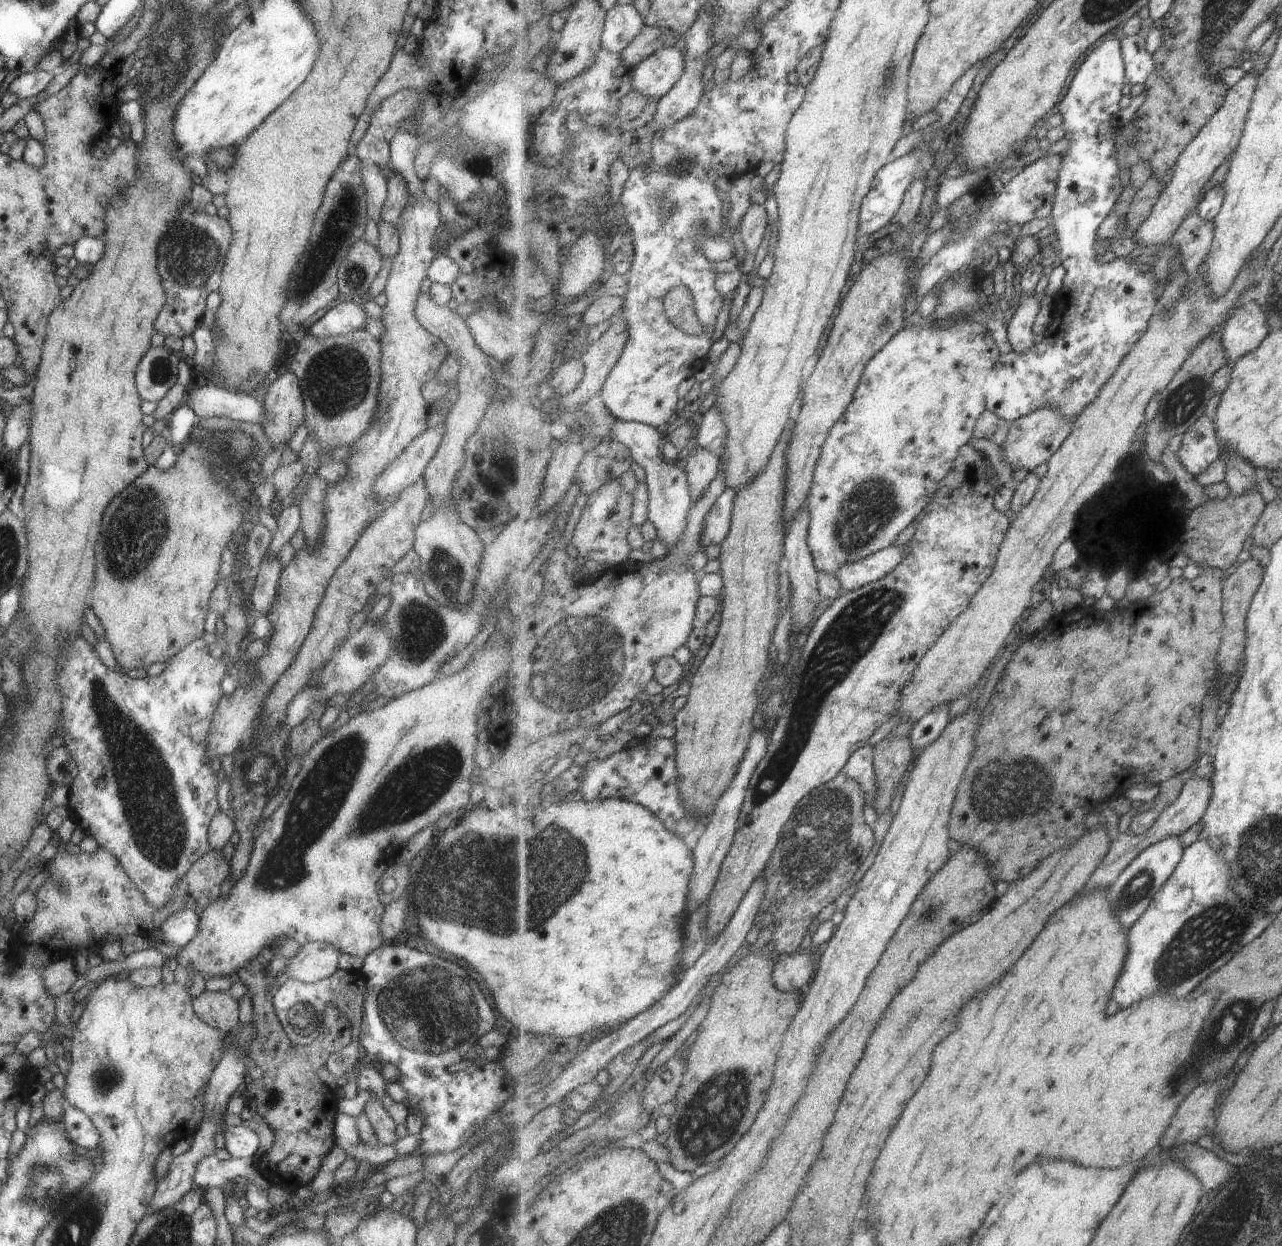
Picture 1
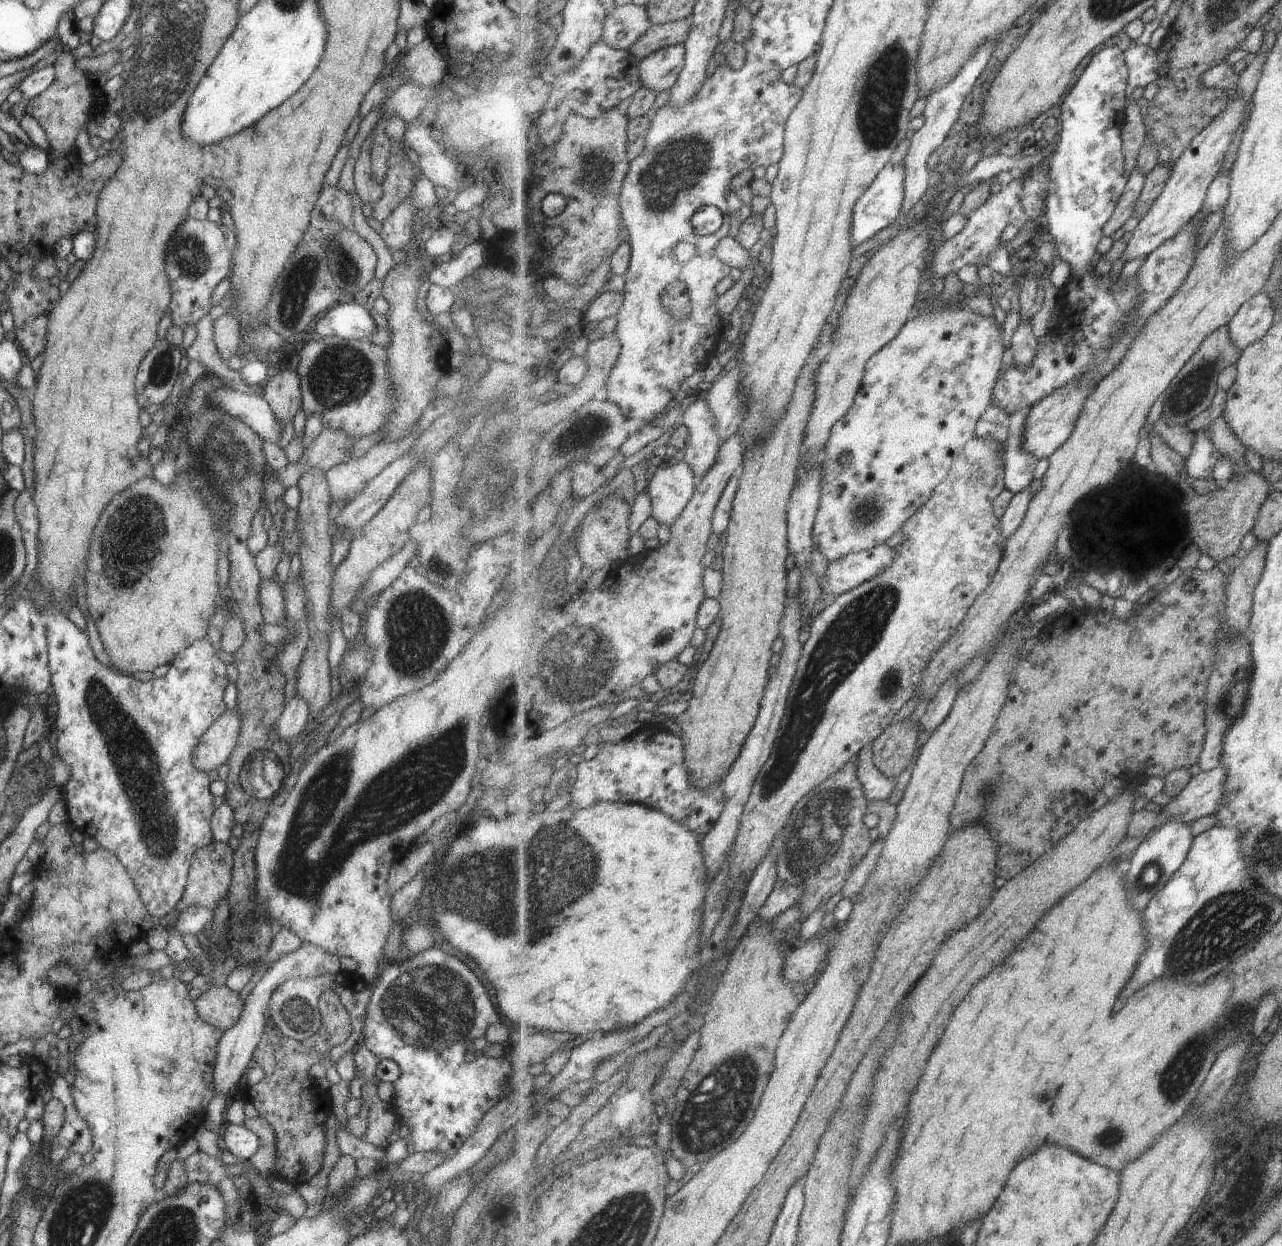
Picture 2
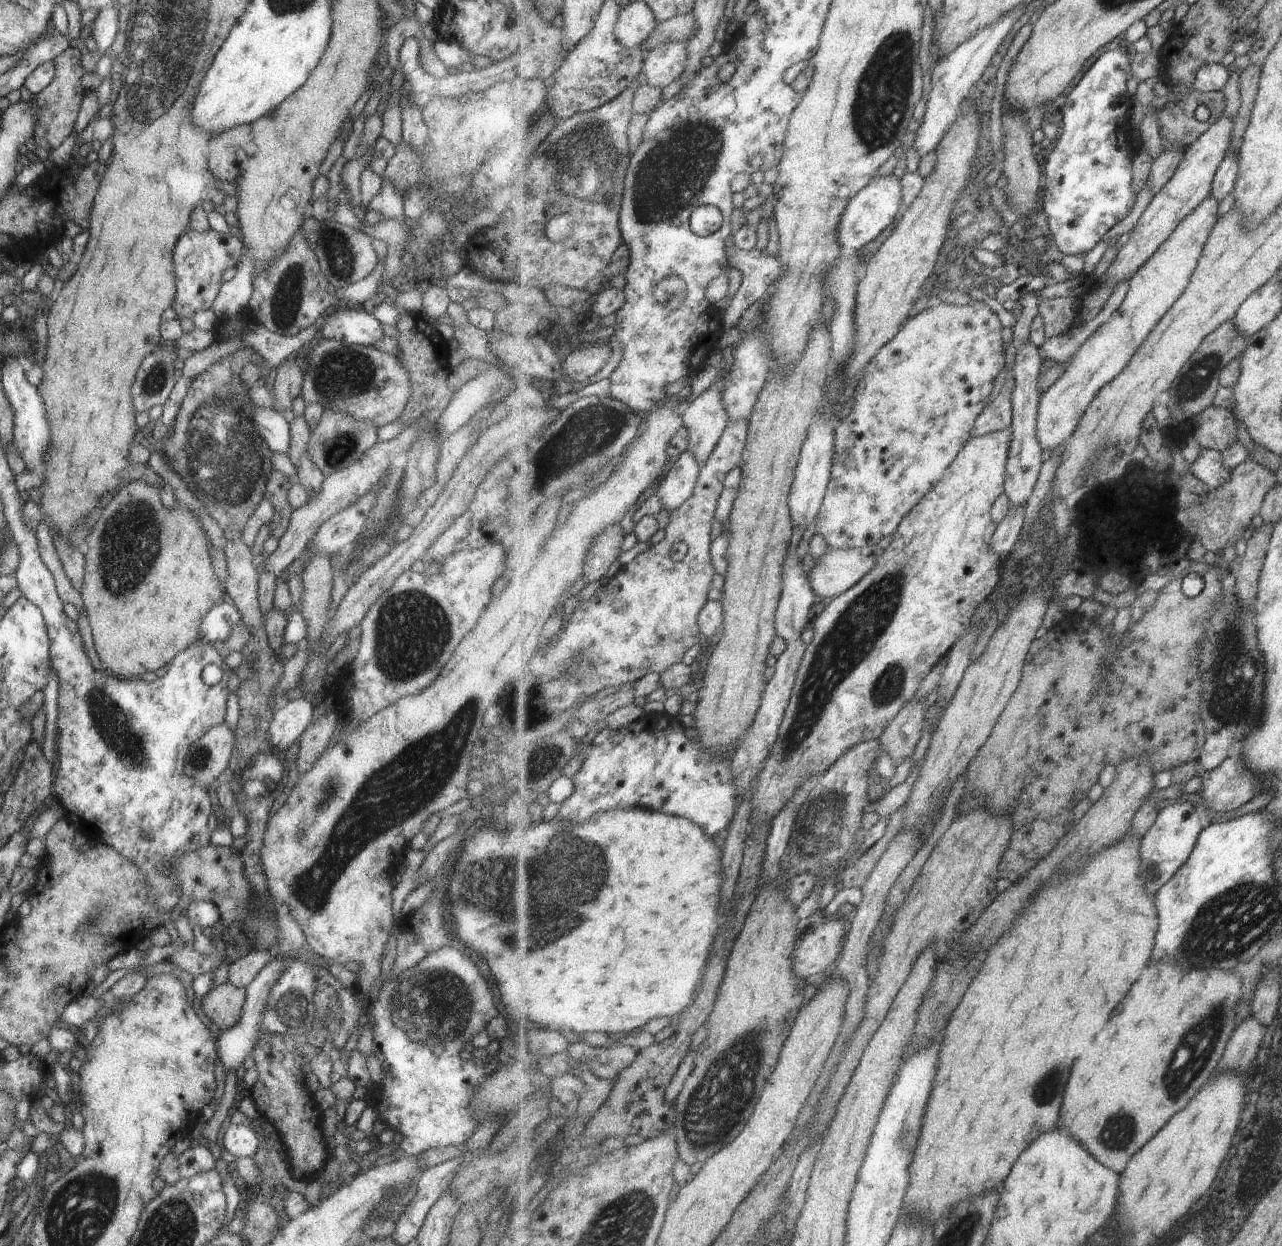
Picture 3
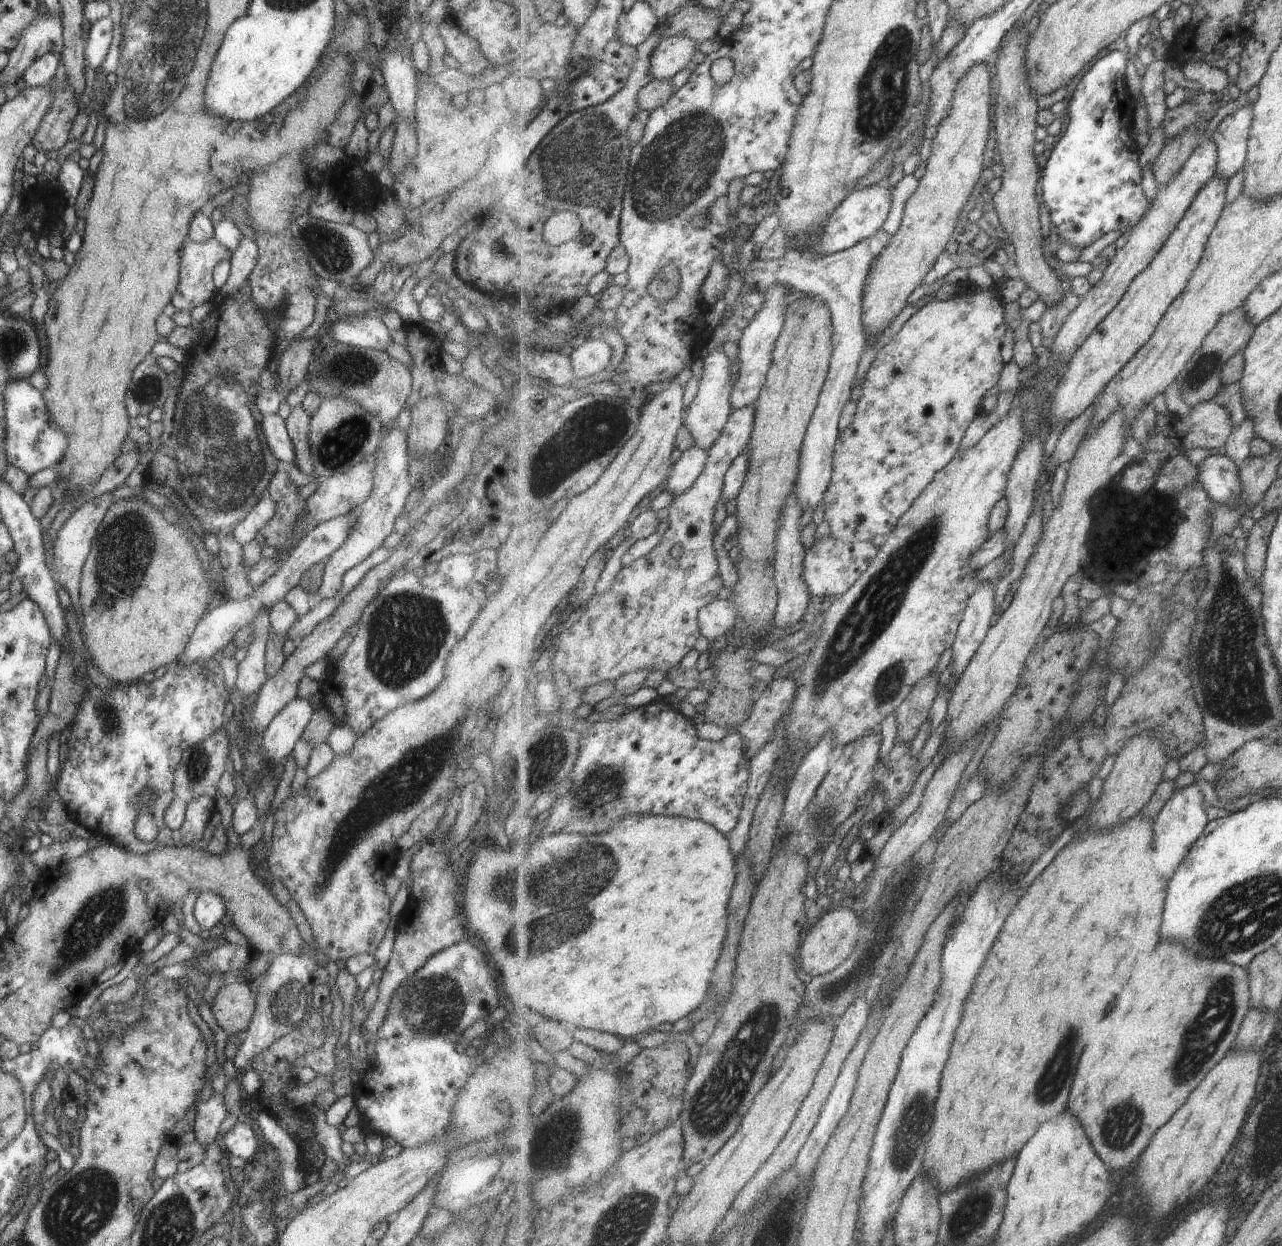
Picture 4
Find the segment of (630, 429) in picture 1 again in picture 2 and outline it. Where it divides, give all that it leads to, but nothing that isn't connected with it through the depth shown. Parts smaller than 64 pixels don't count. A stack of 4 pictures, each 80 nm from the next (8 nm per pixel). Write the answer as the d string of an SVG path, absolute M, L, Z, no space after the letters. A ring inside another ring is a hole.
M680 459L678 464L667 468L657 465L656 471L648 479L653 517L659 520L659 524L666 524L670 528L693 499L699 478L693 468Z

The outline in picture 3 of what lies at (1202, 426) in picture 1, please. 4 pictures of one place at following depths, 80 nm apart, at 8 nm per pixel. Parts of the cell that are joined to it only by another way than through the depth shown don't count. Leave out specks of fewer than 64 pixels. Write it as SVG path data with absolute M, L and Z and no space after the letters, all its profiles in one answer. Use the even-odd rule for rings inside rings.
M1202 448L1189 469L1201 480L1211 492L1219 490L1231 480L1233 470L1227 468L1223 453L1213 449Z

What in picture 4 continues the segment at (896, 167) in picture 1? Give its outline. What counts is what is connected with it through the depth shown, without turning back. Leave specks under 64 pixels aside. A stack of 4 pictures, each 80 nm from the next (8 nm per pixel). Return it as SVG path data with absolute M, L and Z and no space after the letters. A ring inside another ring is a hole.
M888 181L879 182L851 193L826 221L826 226L820 235L820 242L816 245L816 250L813 253L825 256L839 251L843 252L845 249L850 249L867 239L875 239L882 234L894 199L894 188L889 189L888 186Z

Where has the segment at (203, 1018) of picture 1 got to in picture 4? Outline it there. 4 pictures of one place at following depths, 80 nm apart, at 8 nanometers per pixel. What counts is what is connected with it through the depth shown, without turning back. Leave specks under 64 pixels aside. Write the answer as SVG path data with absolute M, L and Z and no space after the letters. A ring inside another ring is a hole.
M228 980L217 990L210 1011L216 1024L227 1035L241 1035L248 1027L254 1006L254 996L248 983Z

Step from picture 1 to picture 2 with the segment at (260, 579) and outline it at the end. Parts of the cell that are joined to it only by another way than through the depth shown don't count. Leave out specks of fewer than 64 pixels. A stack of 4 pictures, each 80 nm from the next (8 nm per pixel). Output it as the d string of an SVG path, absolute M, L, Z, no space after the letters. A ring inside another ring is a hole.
M277 576L269 580L260 580L258 590L260 612L267 626L283 625L285 610L283 610L283 598L281 589L277 586Z

